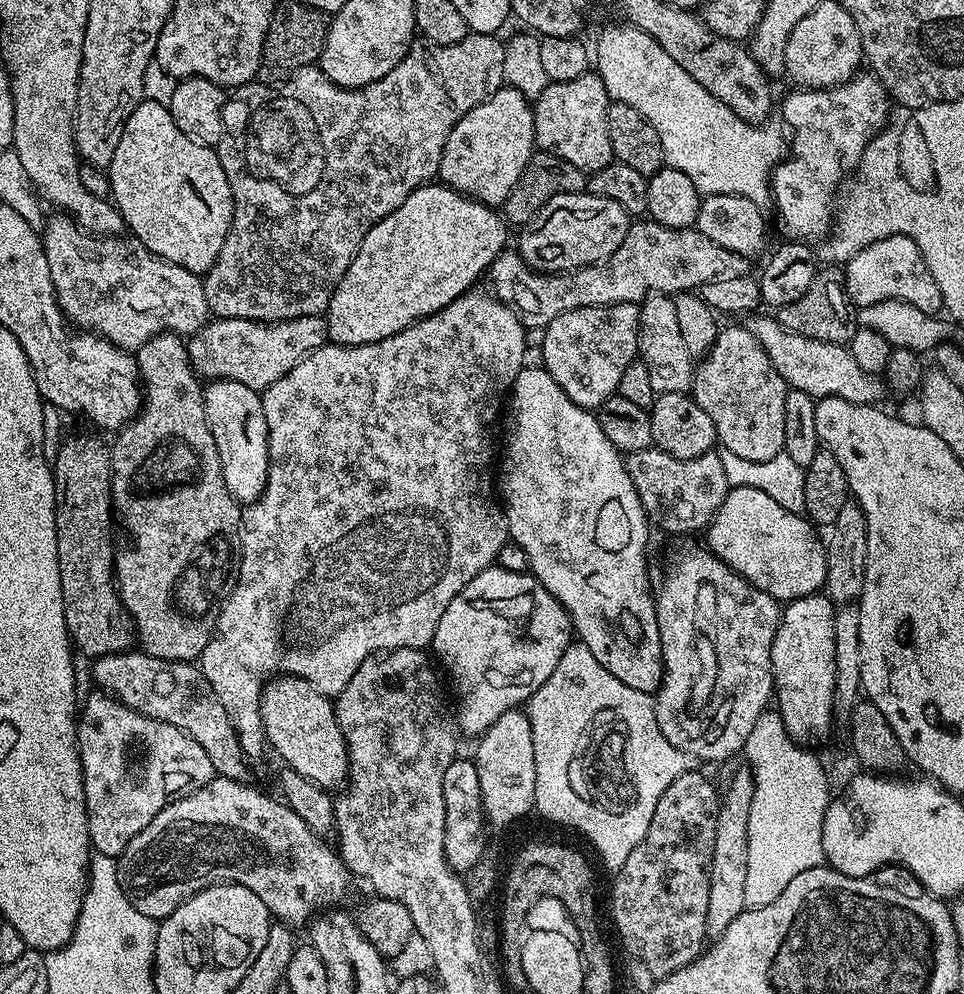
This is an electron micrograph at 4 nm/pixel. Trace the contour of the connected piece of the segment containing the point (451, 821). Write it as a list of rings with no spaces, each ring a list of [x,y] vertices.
[[[457,758],[446,766],[442,774],[442,803],[446,805],[444,823],[444,849],[446,862],[457,874],[468,872],[478,866],[478,858],[486,855],[484,848],[484,828],[486,817],[482,802],[482,786],[478,783],[478,770],[471,759]]]

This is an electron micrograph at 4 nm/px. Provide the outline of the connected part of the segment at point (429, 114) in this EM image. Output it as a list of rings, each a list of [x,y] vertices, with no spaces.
[[[472,32],[462,42],[454,42],[450,46],[438,46],[427,42],[416,42],[409,47],[407,54],[378,82],[370,82],[365,88],[339,88],[316,64],[307,64],[283,84],[262,84],[253,82],[235,89],[225,99],[221,110],[224,133],[219,144],[215,145],[218,158],[222,162],[222,170],[226,170],[226,182],[230,182],[232,195],[232,225],[226,234],[226,242],[222,242],[222,250],[214,262],[214,266],[203,277],[204,293],[208,303],[208,311],[216,318],[242,318],[257,320],[263,324],[273,324],[283,320],[293,320],[303,316],[319,316],[327,313],[328,303],[342,282],[342,274],[350,270],[350,262],[358,254],[362,246],[362,238],[370,234],[372,227],[382,218],[386,218],[415,188],[429,183],[439,173],[442,162],[442,150],[446,146],[446,138],[450,138],[450,130],[466,113],[474,110],[486,98],[493,96],[505,83],[504,79],[504,45],[503,39],[496,34]]]

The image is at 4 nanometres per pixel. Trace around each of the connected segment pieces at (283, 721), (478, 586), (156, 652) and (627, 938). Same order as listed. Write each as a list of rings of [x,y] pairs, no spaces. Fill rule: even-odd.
[[[277,675],[269,679],[260,693],[260,721],[264,723],[264,739],[289,768],[298,770],[302,778],[310,778],[325,790],[339,789],[348,779],[348,751],[342,730],[336,721],[336,709],[329,697],[322,695],[310,682],[297,676]]]
[[[493,566],[482,570],[459,594],[452,599],[450,606],[438,618],[438,630],[434,630],[434,638],[430,645],[431,651],[436,651],[435,659],[440,659],[439,667],[448,671],[456,692],[460,695],[460,705],[455,705],[454,719],[456,727],[473,738],[483,736],[502,714],[519,709],[527,705],[530,697],[554,674],[554,666],[558,666],[558,658],[573,643],[574,629],[572,620],[566,614],[566,610],[538,582],[536,577],[528,572],[511,572],[502,570],[499,566]]]
[[[160,332],[154,338],[142,342],[142,346],[135,349],[136,365],[140,371],[142,381],[142,407],[125,426],[115,433],[111,441],[112,453],[112,503],[118,524],[124,527],[128,535],[128,545],[116,553],[116,566],[114,569],[114,583],[124,608],[130,614],[132,624],[136,627],[136,639],[139,647],[154,658],[163,660],[195,661],[206,650],[210,638],[216,632],[216,623],[220,617],[220,607],[223,606],[228,595],[234,590],[236,579],[240,573],[240,559],[242,558],[242,538],[240,537],[241,505],[226,490],[226,478],[222,478],[222,462],[218,458],[218,446],[214,446],[214,434],[210,434],[210,426],[204,409],[205,385],[198,379],[192,363],[188,357],[188,345],[185,337],[175,332]]]
[[[689,770],[680,776],[674,776],[670,786],[666,786],[662,798],[658,798],[658,806],[650,809],[652,817],[650,818],[650,830],[646,830],[646,838],[642,838],[642,842],[638,842],[634,850],[630,850],[630,858],[626,858],[626,862],[622,862],[622,866],[615,869],[616,881],[612,884],[612,920],[616,923],[616,932],[620,935],[625,950],[629,952],[627,955],[633,960],[640,960],[650,969],[650,974],[654,974],[657,978],[663,978],[682,970],[682,966],[686,966],[705,951],[708,936],[706,906],[710,906],[710,862],[714,862],[714,830],[718,830],[721,803],[722,796],[718,788],[716,792],[715,786],[702,773]]]

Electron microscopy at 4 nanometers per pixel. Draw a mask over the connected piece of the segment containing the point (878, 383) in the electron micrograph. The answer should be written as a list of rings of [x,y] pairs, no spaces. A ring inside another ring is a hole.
[[[757,315],[756,321],[750,324],[750,330],[756,335],[757,342],[764,347],[774,370],[782,374],[789,388],[797,388],[813,398],[837,396],[846,398],[846,402],[879,405],[880,395],[886,392],[886,385],[879,375],[862,370],[854,362],[851,351],[843,344],[831,344],[786,330],[779,319]]]

